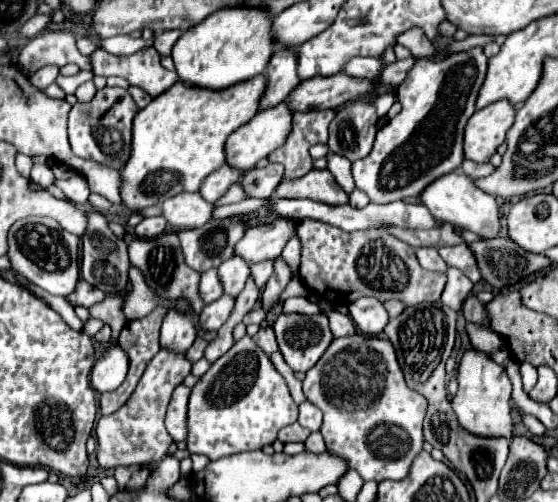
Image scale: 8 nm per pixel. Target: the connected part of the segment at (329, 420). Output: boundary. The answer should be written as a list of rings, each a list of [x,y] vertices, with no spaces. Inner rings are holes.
[[[354,334],[346,338],[334,338],[330,348],[322,354],[322,360],[304,378],[304,394],[306,398],[324,412],[322,436],[326,448],[336,456],[346,460],[350,470],[356,470],[362,480],[402,480],[408,476],[414,458],[422,452],[424,436],[422,436],[422,420],[426,414],[428,400],[410,390],[406,386],[404,374],[396,360],[396,352],[386,338]]]

